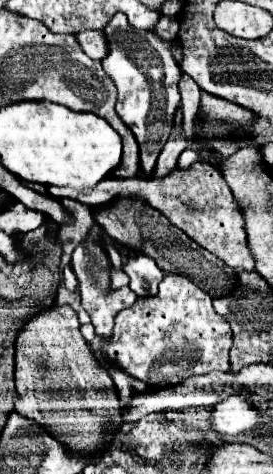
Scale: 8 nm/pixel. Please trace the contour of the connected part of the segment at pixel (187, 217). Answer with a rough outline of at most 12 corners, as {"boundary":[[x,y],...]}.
{"boundary":[[215,165],[163,179],[48,186],[89,207],[141,197],[201,247],[251,271],[241,211]]}

